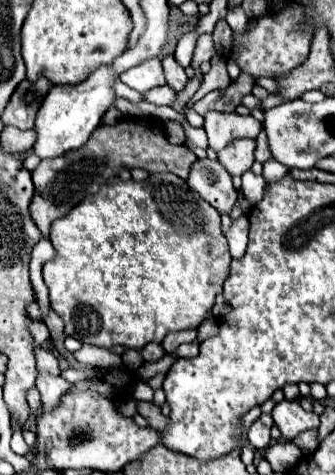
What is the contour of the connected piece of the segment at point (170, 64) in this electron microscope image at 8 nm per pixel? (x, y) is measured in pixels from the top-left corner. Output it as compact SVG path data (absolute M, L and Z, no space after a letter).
M167 55L163 59L163 71L165 71L165 79L167 79L167 85L175 91L181 91L185 85L187 85L187 75L183 71L183 67L175 61L173 55Z

